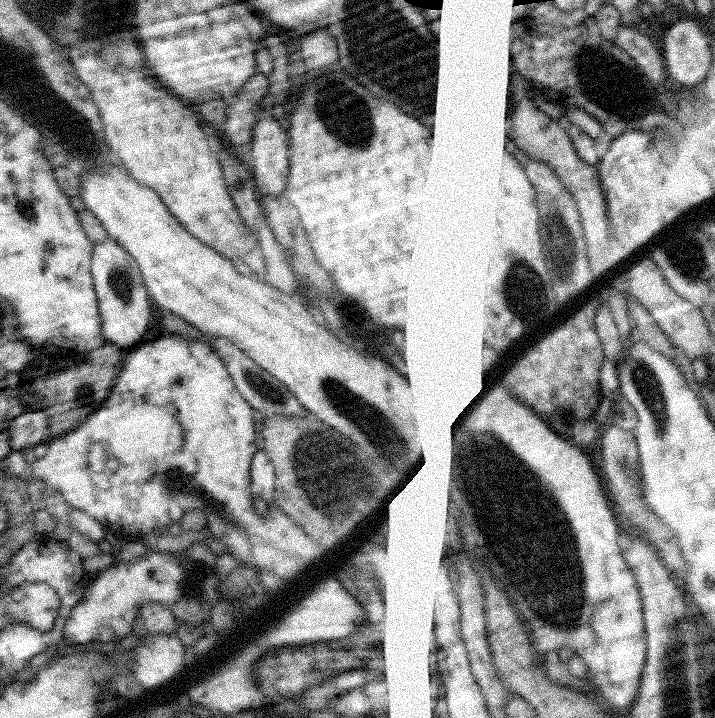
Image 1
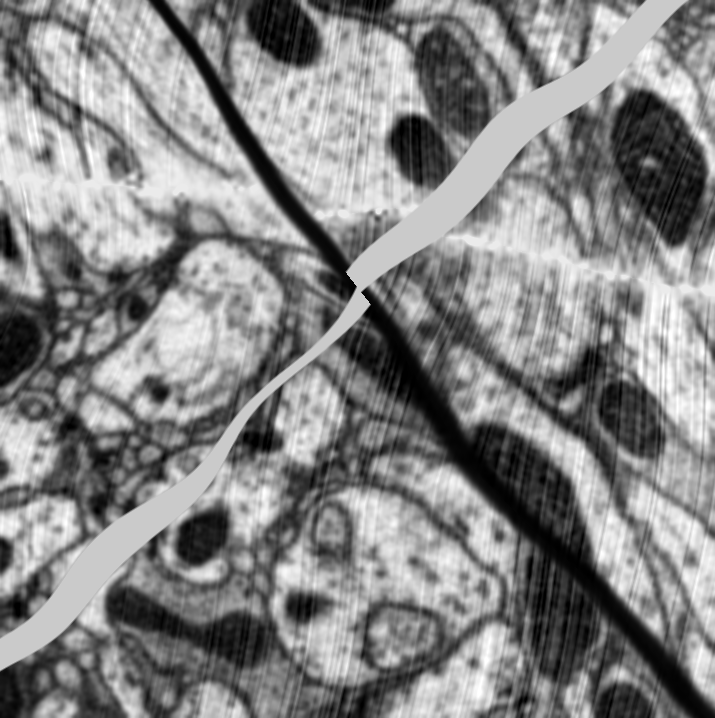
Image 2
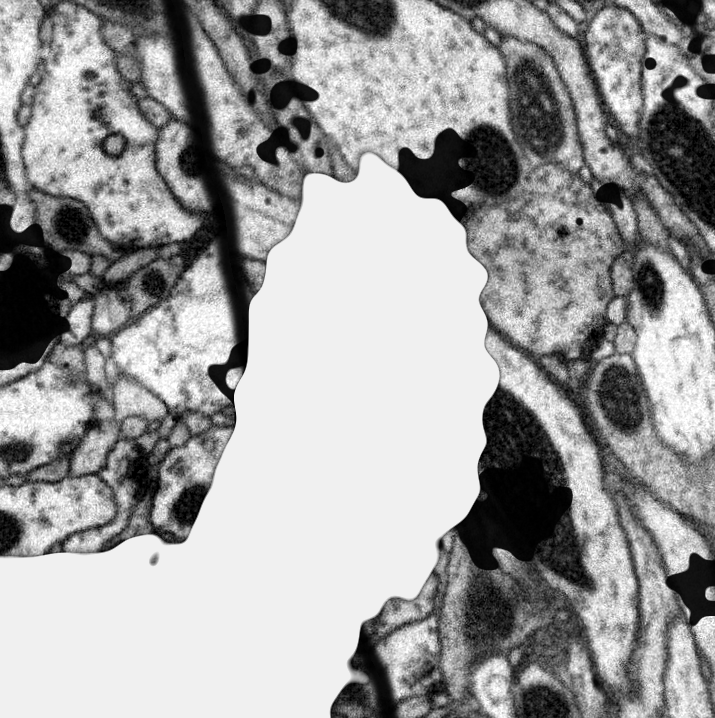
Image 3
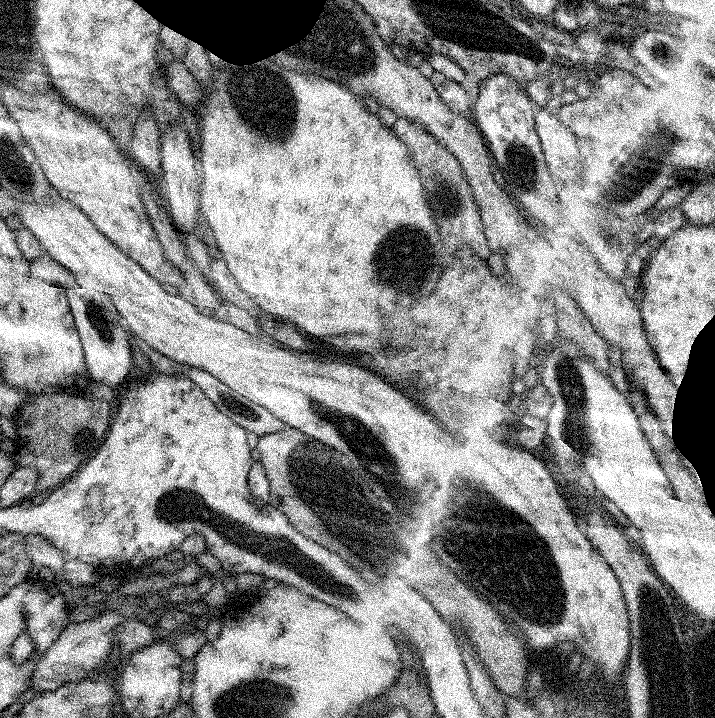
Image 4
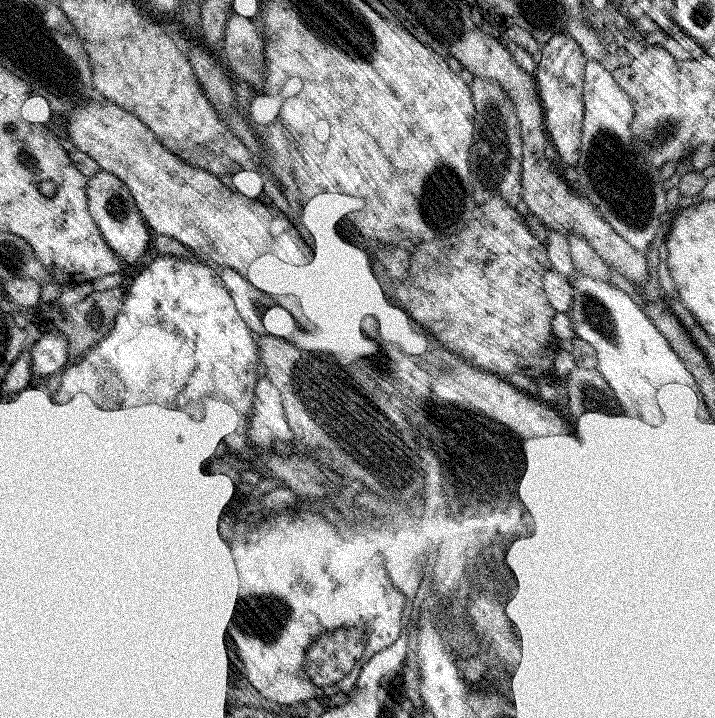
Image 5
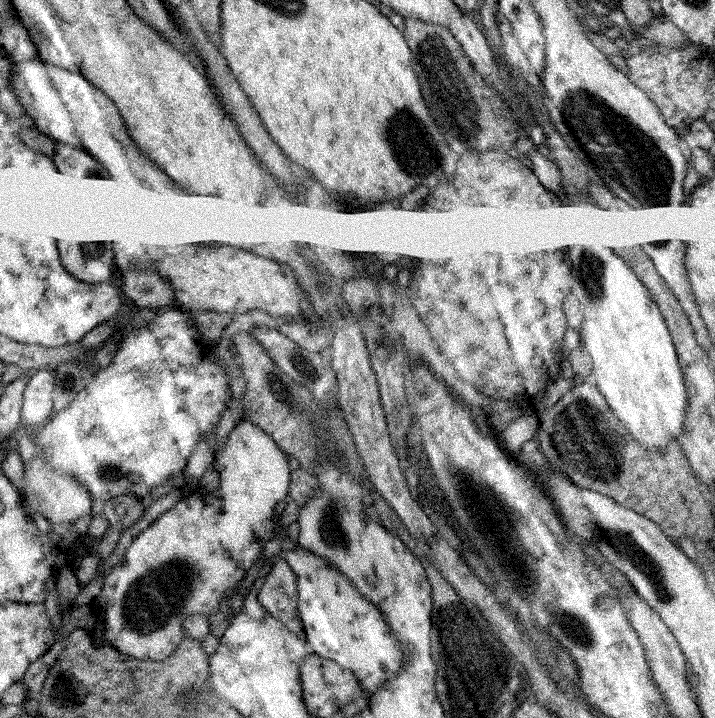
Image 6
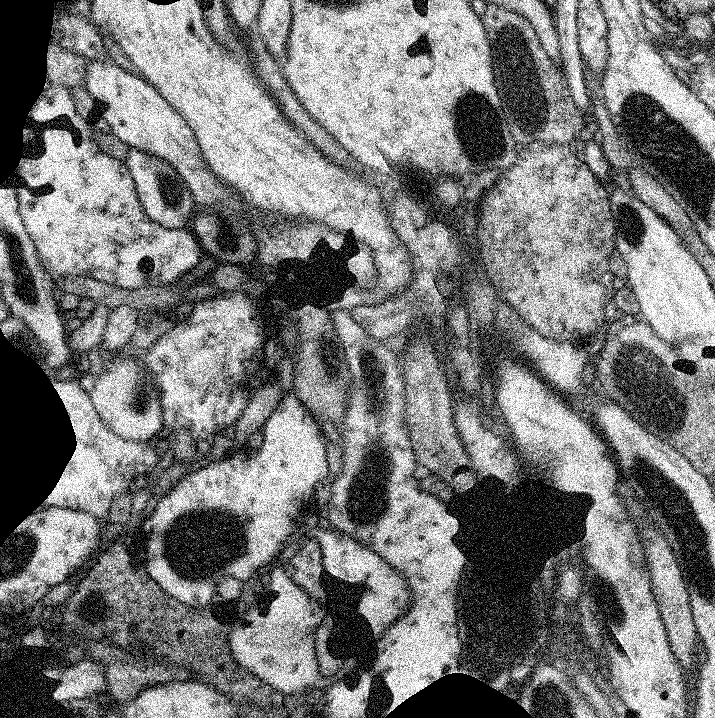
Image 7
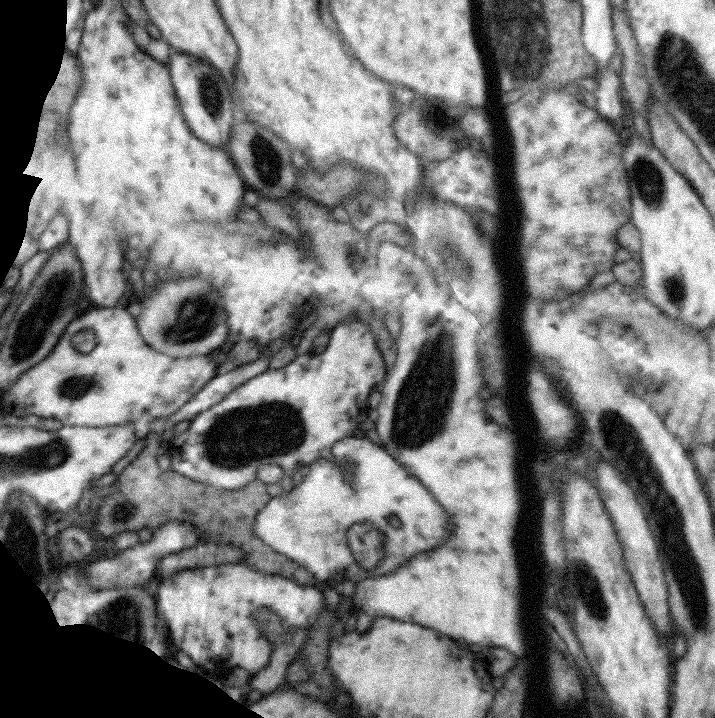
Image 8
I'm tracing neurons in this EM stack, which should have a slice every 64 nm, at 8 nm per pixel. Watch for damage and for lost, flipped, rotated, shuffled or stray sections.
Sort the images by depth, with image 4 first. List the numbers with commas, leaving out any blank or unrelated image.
4, 1, 5, 3, 2, 6, 7, 8

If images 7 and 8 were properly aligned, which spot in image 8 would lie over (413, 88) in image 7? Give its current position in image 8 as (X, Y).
(453, 36)

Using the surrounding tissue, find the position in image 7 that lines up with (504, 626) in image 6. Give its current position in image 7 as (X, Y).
(542, 591)

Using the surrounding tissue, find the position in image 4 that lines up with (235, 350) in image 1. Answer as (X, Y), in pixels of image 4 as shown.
(215, 383)

